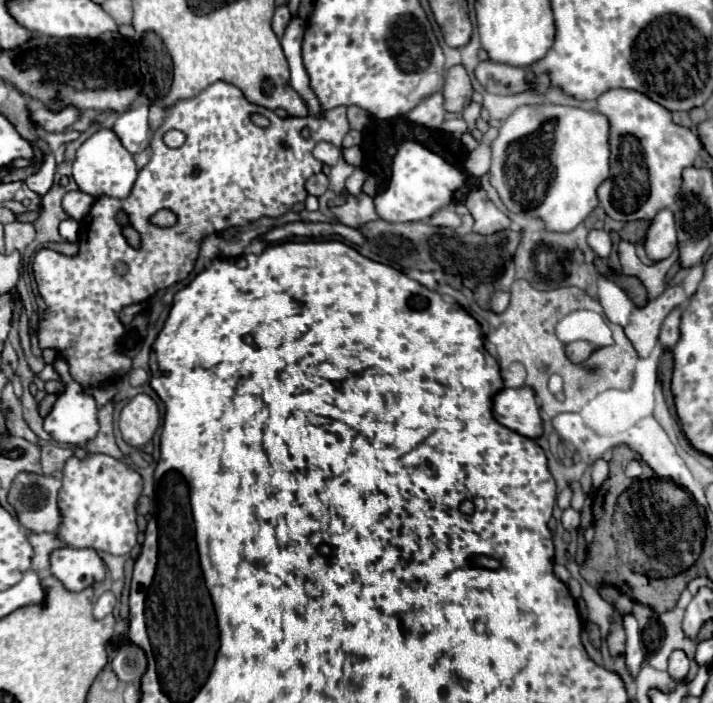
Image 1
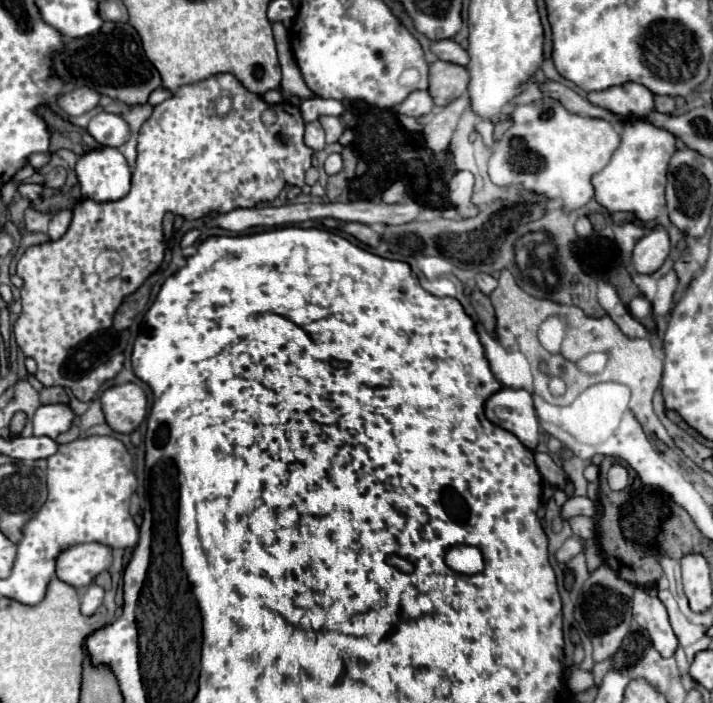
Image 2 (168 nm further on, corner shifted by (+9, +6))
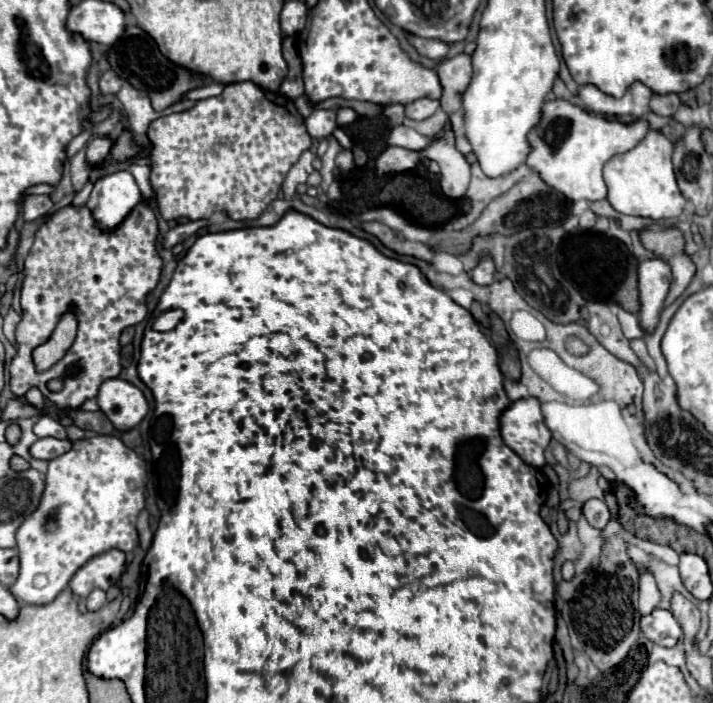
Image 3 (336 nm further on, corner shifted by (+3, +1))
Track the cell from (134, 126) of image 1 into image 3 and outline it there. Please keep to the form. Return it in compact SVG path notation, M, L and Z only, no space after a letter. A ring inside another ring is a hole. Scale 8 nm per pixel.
M95 138L95 140L91 140L89 146L87 146L87 154L85 154L87 166L97 166L99 162L103 162L105 156L109 154L109 150L111 150L109 138Z

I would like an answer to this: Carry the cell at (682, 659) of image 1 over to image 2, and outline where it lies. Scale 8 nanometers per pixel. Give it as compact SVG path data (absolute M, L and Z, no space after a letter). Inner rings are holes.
M637 589L635 597L633 597L633 617L637 619L637 623L643 629L649 631L651 641L653 641L655 649L661 653L661 657L667 659L667 657L675 655L679 643L669 625L665 605L657 597L649 595L643 589Z

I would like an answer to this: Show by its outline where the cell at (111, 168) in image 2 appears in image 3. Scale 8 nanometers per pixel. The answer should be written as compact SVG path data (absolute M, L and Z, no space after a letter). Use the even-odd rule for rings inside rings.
M121 170L99 178L85 206L97 220L95 222L97 228L113 232L141 200L143 196L133 176Z

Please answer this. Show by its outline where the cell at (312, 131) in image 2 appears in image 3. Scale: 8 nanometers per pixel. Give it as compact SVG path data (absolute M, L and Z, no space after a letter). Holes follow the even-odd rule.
M315 108L311 112L309 118L305 118L305 126L307 126L307 132L311 134L311 138L327 138L331 136L331 132L337 128L337 114L333 110L321 110L321 108Z

